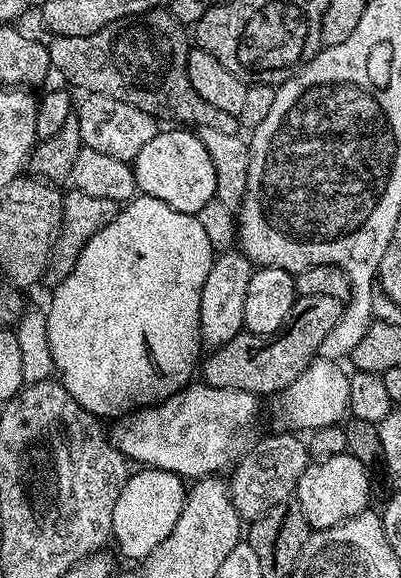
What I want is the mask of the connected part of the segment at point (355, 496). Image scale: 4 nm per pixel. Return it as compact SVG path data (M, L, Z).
M352 453L311 462L298 482L297 510L314 526L311 528L315 532L340 525L345 519L356 517L370 506L370 475L365 465Z

